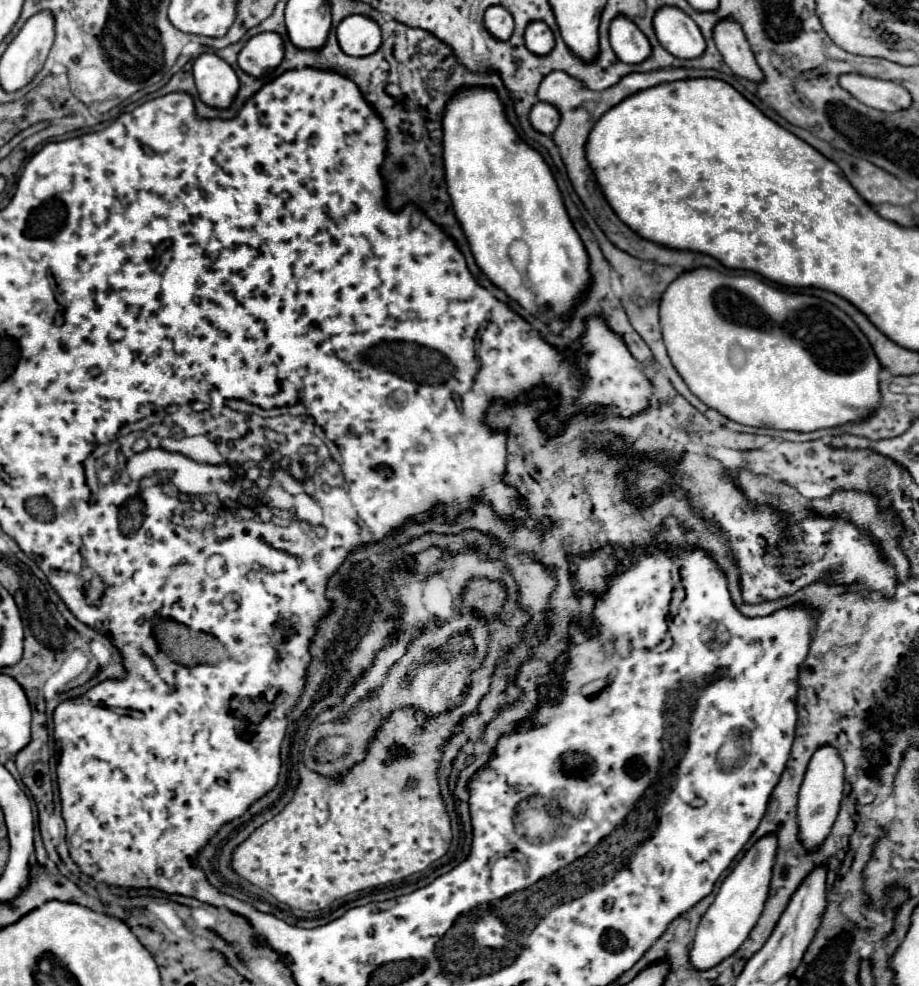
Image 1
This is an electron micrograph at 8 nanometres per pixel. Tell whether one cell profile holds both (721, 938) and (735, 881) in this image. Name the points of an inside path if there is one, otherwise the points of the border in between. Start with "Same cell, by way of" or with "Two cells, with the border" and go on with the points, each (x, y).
Same cell, by way of (723, 905)

